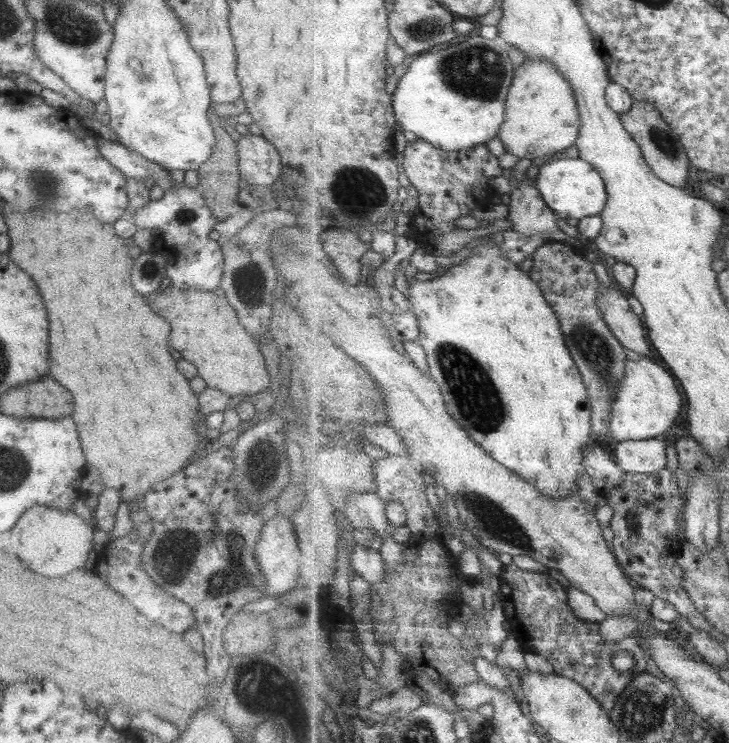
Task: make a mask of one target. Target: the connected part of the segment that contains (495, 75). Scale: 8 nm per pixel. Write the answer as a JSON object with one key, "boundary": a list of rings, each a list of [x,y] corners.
{"boundary":[[[477,34],[469,36],[462,43],[429,49],[429,52],[415,56],[408,72],[401,77],[394,95],[391,96],[399,128],[448,151],[462,151],[486,145],[500,134],[507,115],[508,94],[516,73],[509,58],[509,49],[510,46],[498,38],[487,39]]]}

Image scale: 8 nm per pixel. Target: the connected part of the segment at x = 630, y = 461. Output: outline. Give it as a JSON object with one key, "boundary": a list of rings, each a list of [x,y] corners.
{"boundary":[[[661,438],[617,443],[614,454],[622,470],[631,473],[659,472],[667,464],[667,444]]]}

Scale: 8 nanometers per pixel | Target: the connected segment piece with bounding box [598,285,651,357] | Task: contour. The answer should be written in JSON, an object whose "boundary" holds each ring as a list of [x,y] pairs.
{"boundary":[[[600,286],[600,313],[608,327],[633,356],[651,356],[651,340],[647,340],[648,329],[644,326],[643,316],[637,316],[629,306],[629,300],[621,290],[611,286]]]}

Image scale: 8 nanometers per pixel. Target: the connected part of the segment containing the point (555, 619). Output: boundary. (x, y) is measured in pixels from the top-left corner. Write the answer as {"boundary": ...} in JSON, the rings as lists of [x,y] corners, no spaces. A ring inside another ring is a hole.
{"boundary":[[[514,563],[502,567],[499,574],[501,602],[505,618],[512,626],[511,632],[531,656],[548,658],[553,672],[582,684],[605,709],[611,711],[625,687],[647,667],[645,648],[637,637],[621,642],[609,642],[600,632],[597,620],[578,616],[569,606],[568,589],[548,573],[525,571]],[[629,651],[636,660],[636,670],[621,674],[613,664],[615,655]]]}

